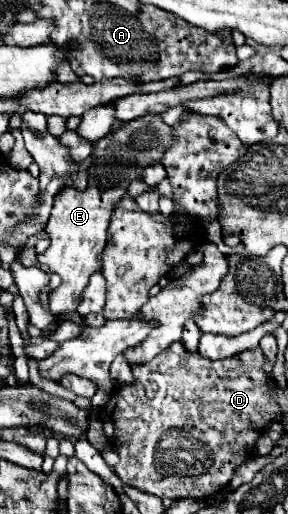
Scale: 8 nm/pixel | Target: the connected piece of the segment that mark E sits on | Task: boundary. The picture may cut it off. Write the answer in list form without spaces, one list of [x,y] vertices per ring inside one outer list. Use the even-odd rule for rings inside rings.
[[[144,115],[122,123],[102,139],[92,143],[92,165],[88,167],[88,189],[62,189],[56,195],[46,233],[50,235],[50,247],[38,255],[42,267],[62,277],[62,285],[50,293],[50,311],[66,313],[76,311],[80,295],[92,273],[102,267],[102,249],[106,245],[108,223],[116,201],[126,193],[132,181],[140,179],[144,169],[164,155],[164,149],[172,145],[172,127],[158,115]],[[138,143],[138,145],[136,145]],[[142,147],[142,149],[138,149]]]

